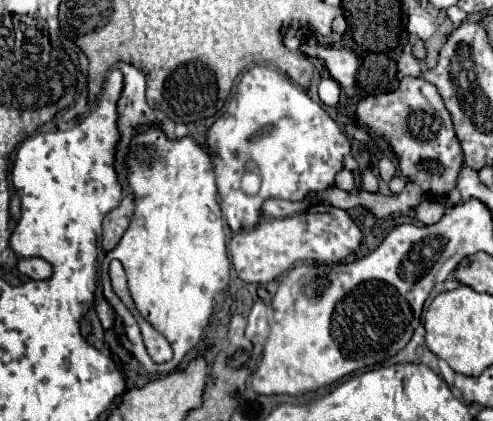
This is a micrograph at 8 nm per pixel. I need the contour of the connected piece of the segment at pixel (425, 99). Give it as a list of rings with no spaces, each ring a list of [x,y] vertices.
[[[404,78],[398,90],[378,96],[366,96],[356,108],[360,122],[370,126],[378,136],[384,136],[398,156],[398,166],[402,176],[418,184],[428,196],[442,198],[452,188],[460,170],[454,170],[452,164],[456,154],[460,154],[460,144],[454,132],[450,112],[446,110],[438,90],[424,78]]]

